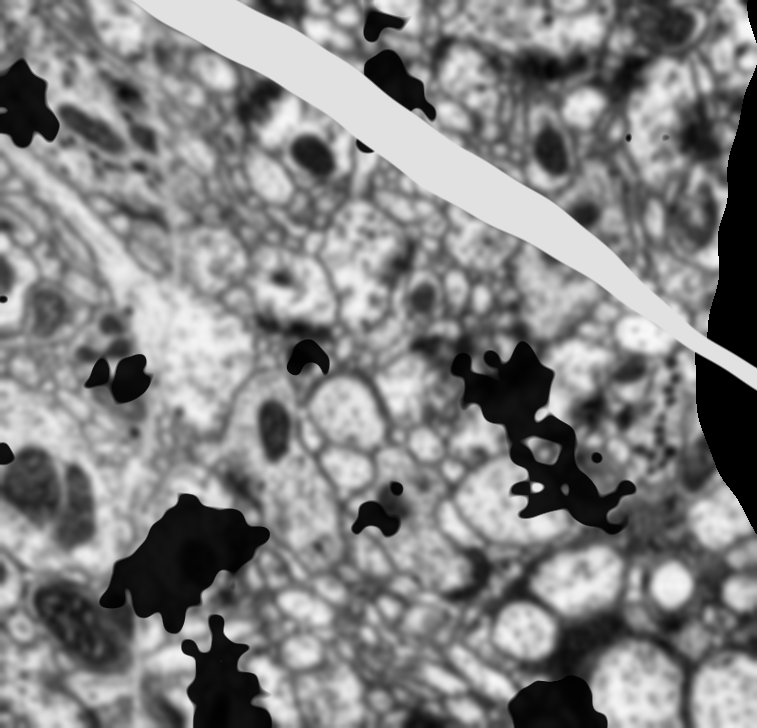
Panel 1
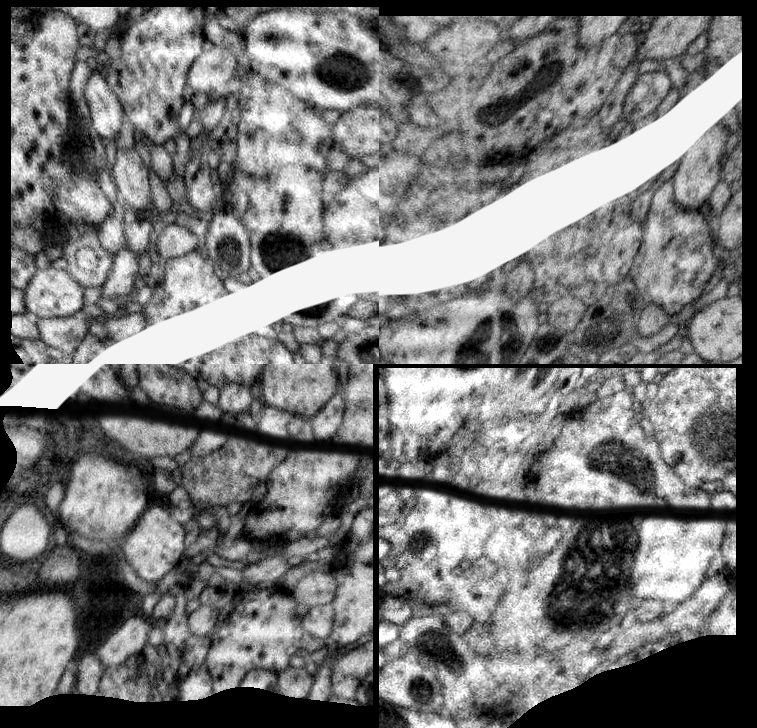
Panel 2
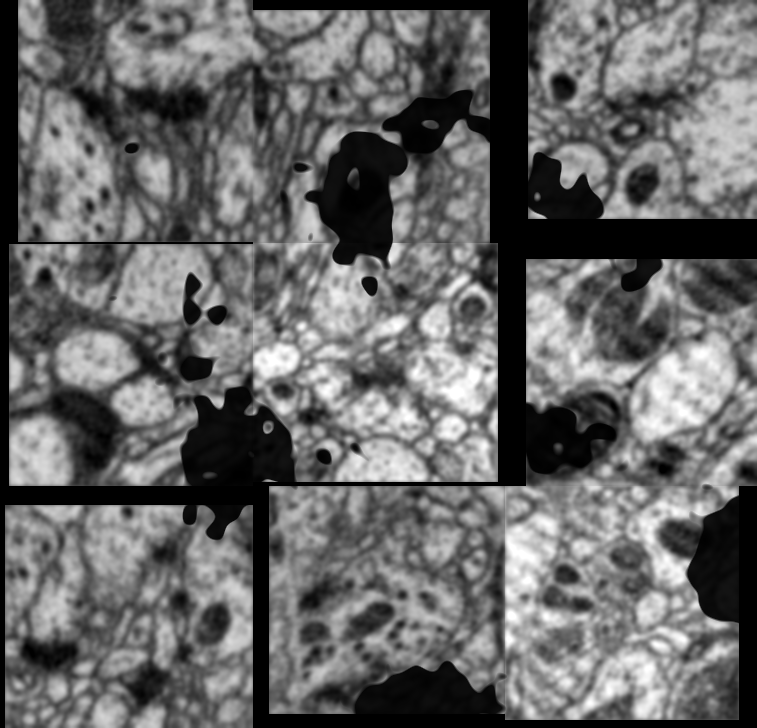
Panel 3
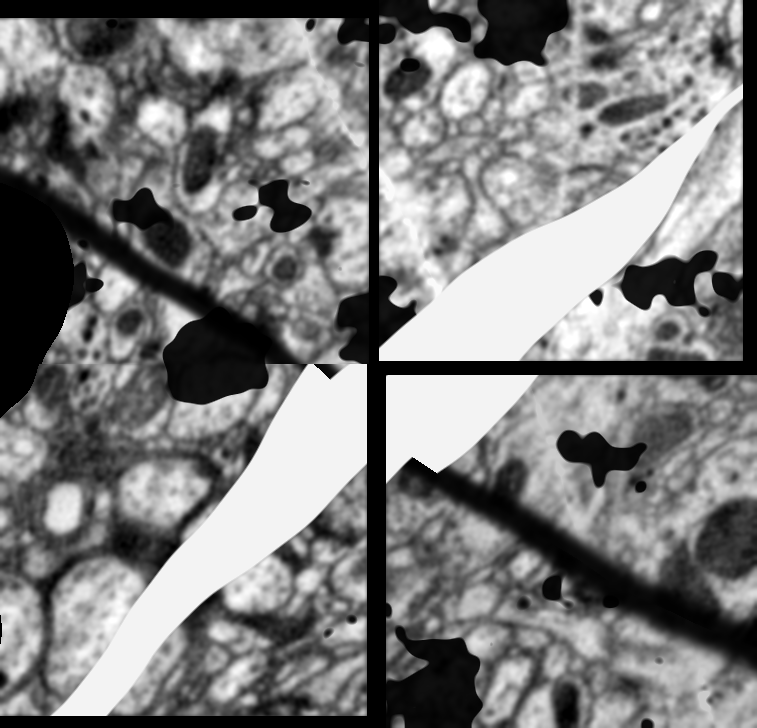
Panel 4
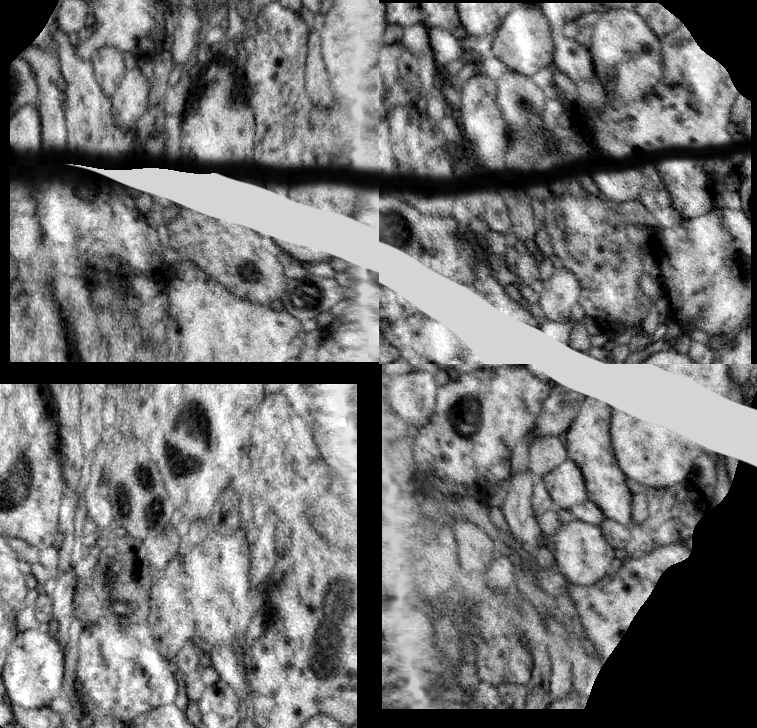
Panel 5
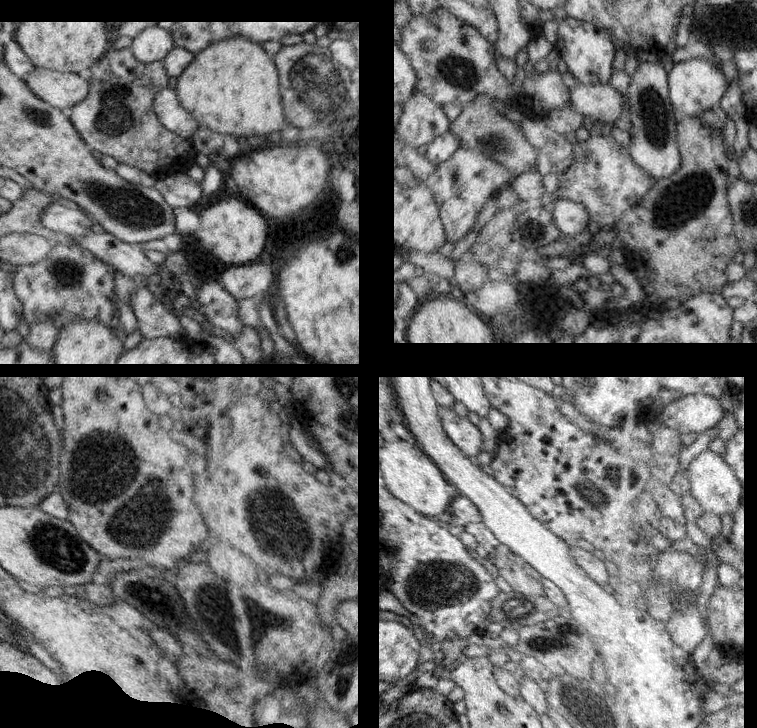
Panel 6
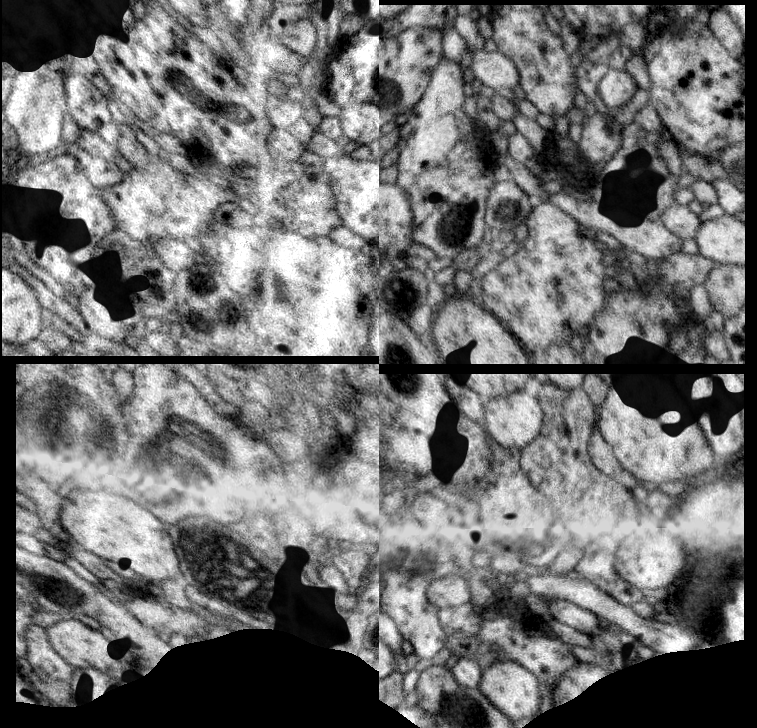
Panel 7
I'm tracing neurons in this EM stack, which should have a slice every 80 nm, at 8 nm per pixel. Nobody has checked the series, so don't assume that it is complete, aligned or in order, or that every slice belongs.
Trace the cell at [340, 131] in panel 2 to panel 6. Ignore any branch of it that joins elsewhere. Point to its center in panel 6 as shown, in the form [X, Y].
[713, 483]

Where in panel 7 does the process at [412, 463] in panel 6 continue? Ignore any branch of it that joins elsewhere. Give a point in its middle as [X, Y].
[34, 107]

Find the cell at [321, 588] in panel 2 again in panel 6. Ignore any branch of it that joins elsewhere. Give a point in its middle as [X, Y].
[22, 248]

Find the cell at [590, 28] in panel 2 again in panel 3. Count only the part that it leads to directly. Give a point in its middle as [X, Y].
[441, 540]

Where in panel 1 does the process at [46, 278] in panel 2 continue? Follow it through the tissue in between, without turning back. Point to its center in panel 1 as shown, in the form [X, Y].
[646, 334]

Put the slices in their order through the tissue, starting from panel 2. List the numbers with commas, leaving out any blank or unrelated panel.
2, 5, 7, 3, 1, 4, 6

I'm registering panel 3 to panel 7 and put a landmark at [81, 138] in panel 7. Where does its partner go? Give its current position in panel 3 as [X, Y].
[492, 676]

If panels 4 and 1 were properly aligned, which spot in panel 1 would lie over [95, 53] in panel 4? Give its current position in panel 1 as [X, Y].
[662, 47]

